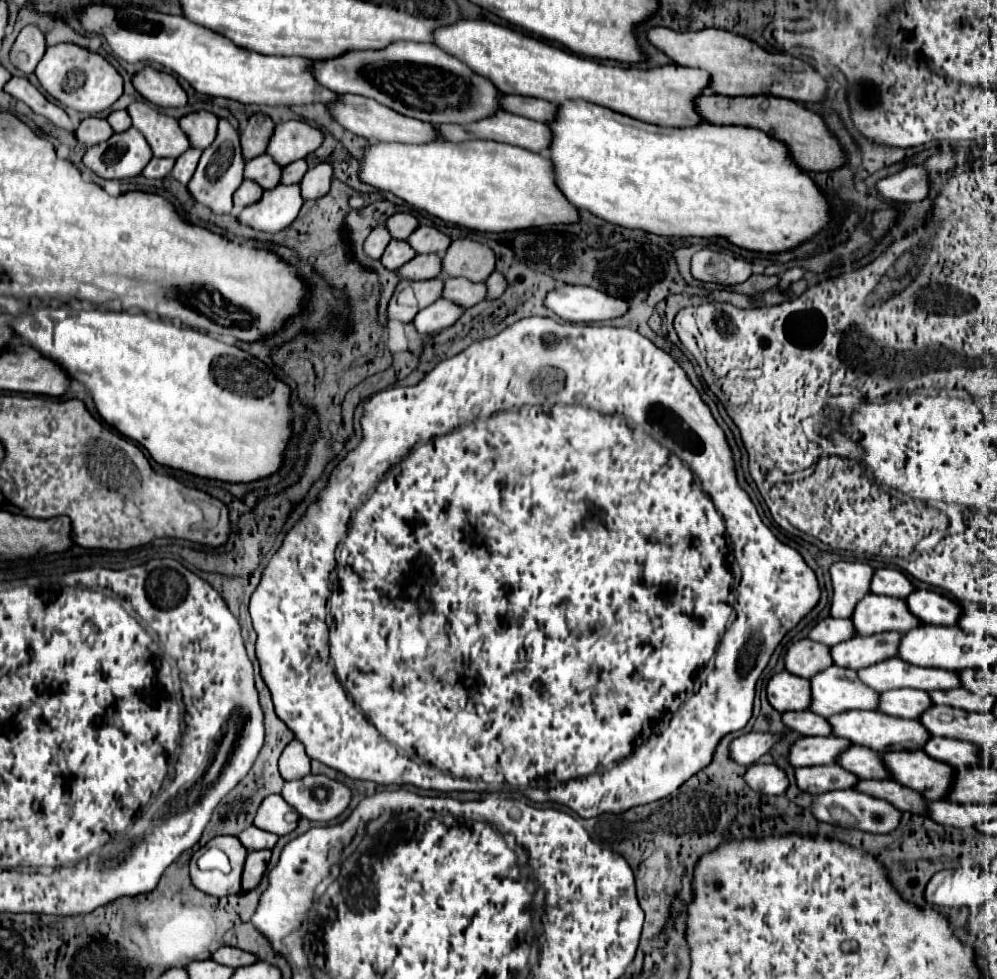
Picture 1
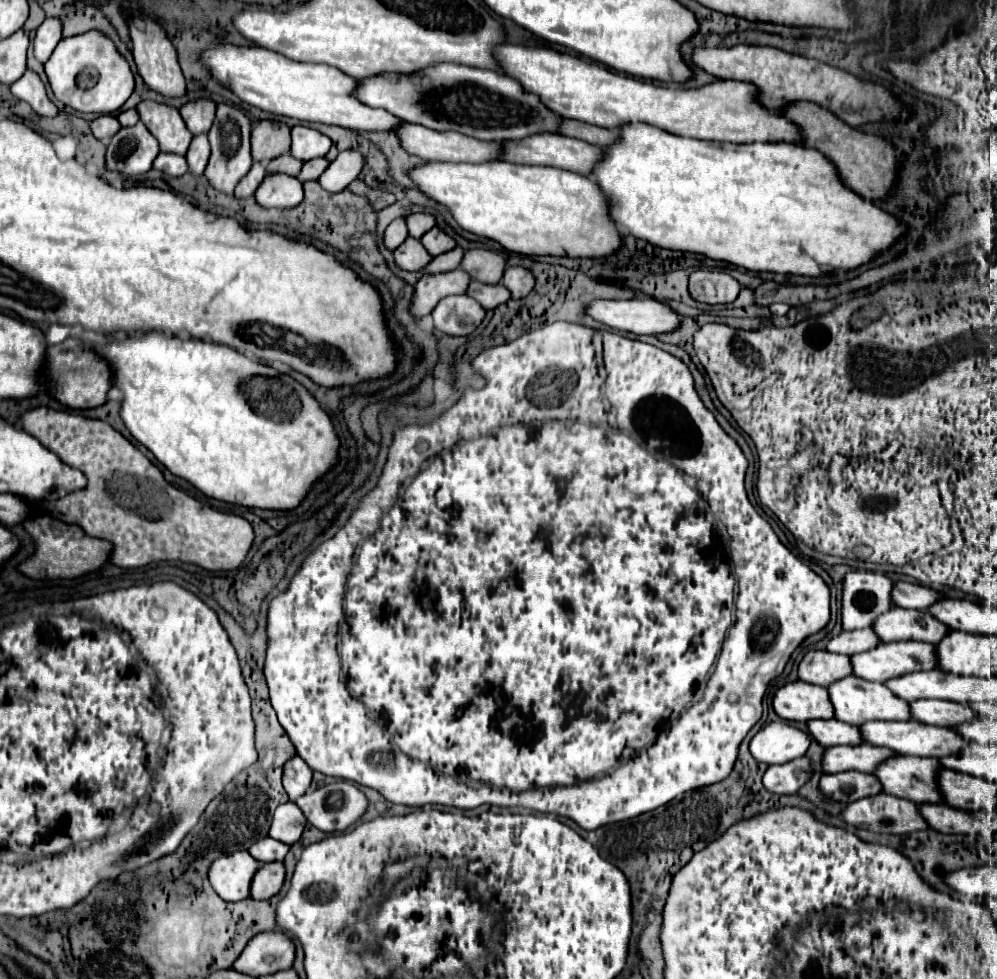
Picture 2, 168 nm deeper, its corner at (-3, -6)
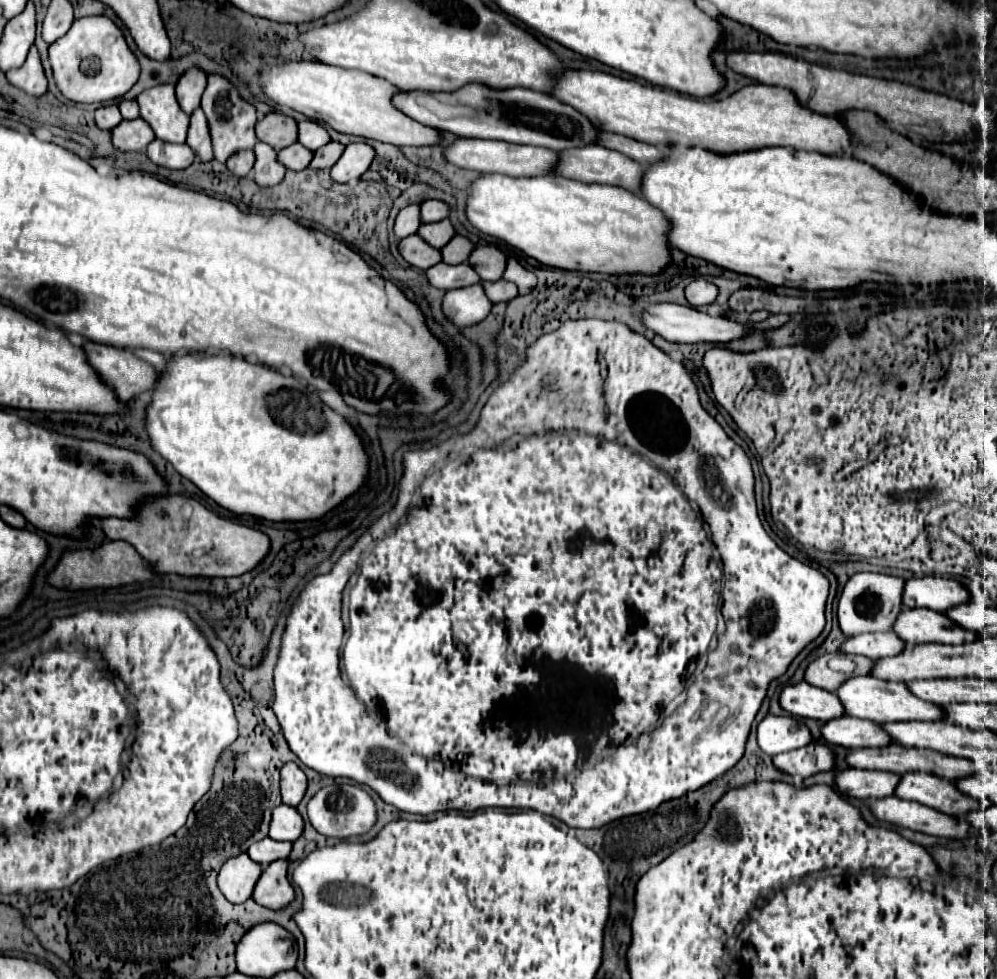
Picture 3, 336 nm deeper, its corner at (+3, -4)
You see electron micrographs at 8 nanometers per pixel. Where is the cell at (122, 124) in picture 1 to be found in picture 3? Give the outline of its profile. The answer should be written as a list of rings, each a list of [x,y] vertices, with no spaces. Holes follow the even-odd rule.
[[[122,100],[118,106],[120,106],[120,112],[126,120],[134,120],[140,116],[140,108],[138,108],[136,100]]]

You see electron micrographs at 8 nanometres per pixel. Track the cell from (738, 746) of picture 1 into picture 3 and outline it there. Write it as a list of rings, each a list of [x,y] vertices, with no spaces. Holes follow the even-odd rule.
[[[768,714],[758,724],[758,744],[762,752],[776,756],[780,752],[796,750],[812,742],[812,734],[806,724],[792,716],[772,716]]]

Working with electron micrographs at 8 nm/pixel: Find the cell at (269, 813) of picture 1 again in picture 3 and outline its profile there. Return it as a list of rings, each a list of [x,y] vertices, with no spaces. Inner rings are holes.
[[[280,804],[274,814],[272,814],[272,822],[270,822],[270,838],[272,840],[288,840],[294,842],[300,838],[304,830],[304,820],[298,814],[296,808]]]

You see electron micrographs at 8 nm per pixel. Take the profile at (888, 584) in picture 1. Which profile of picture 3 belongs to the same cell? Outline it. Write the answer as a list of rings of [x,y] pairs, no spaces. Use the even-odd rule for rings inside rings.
[[[940,576],[912,578],[906,582],[904,588],[904,606],[908,608],[930,608],[946,614],[950,606],[958,606],[960,602],[968,600],[970,592],[954,578]]]

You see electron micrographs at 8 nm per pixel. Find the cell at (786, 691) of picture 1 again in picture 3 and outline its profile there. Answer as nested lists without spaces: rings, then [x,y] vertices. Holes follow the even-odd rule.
[[[800,682],[784,688],[780,696],[780,706],[792,716],[816,718],[820,722],[828,722],[838,716],[844,716],[842,702],[838,702],[838,696],[834,692],[814,688],[808,682]]]

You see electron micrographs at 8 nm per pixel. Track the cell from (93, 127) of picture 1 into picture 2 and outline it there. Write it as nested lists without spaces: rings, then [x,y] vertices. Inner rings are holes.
[[[110,114],[108,116],[100,116],[94,122],[90,122],[90,130],[98,140],[108,142],[120,130],[120,122]]]

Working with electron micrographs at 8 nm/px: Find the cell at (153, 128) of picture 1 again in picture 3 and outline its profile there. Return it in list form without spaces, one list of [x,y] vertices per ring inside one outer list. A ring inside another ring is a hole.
[[[158,84],[138,94],[140,116],[164,142],[186,142],[190,116],[178,106],[174,84]]]

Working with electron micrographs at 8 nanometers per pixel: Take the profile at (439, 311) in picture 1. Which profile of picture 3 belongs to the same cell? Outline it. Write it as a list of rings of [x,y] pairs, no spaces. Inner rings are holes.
[[[478,282],[474,286],[450,290],[444,298],[442,308],[454,324],[466,328],[470,324],[484,320],[490,314],[492,302],[486,300],[486,294],[482,290],[482,282]]]

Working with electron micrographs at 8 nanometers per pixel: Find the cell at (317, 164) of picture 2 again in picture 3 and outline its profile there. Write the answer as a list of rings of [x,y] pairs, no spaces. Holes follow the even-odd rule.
[[[330,142],[330,144],[322,146],[320,150],[314,152],[314,158],[310,162],[310,168],[332,168],[338,162],[338,158],[342,156],[344,148],[346,146],[340,144],[340,142]]]

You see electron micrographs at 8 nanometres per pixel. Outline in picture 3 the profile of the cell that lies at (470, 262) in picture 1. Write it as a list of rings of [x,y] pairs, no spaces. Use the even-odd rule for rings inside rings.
[[[478,246],[468,258],[468,264],[482,280],[500,280],[506,270],[506,254],[496,246]]]

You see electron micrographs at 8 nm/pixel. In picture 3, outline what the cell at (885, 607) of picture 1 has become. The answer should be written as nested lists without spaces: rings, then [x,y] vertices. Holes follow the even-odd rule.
[[[904,608],[894,624],[894,632],[908,644],[966,644],[978,638],[972,630],[954,626],[946,614],[928,608]]]

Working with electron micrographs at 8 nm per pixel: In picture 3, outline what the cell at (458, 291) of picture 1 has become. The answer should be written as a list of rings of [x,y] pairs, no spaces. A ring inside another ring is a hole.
[[[496,280],[496,282],[484,282],[484,290],[486,296],[496,304],[496,302],[510,302],[512,298],[518,296],[518,288],[514,286],[514,282],[506,282],[506,280]]]

